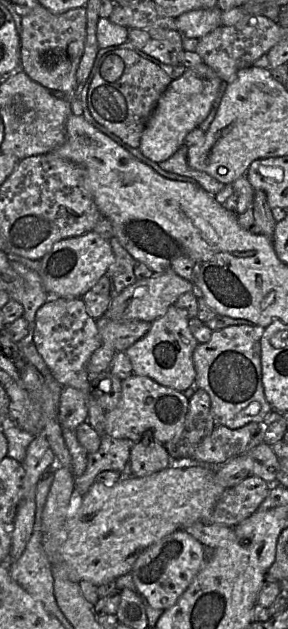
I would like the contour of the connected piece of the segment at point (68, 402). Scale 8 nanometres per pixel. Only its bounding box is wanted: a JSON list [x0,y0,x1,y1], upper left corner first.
[58,386,88,431]

